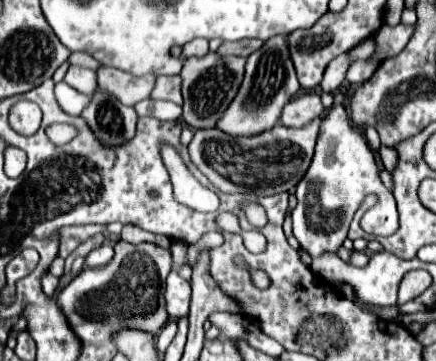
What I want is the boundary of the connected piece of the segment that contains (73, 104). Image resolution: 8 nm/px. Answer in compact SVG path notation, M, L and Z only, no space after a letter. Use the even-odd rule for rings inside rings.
M65 81L57 83L55 85L55 97L57 97L57 103L71 115L79 115L83 111L83 107L89 103L91 97L87 95L81 95L77 93L71 85L67 85Z

